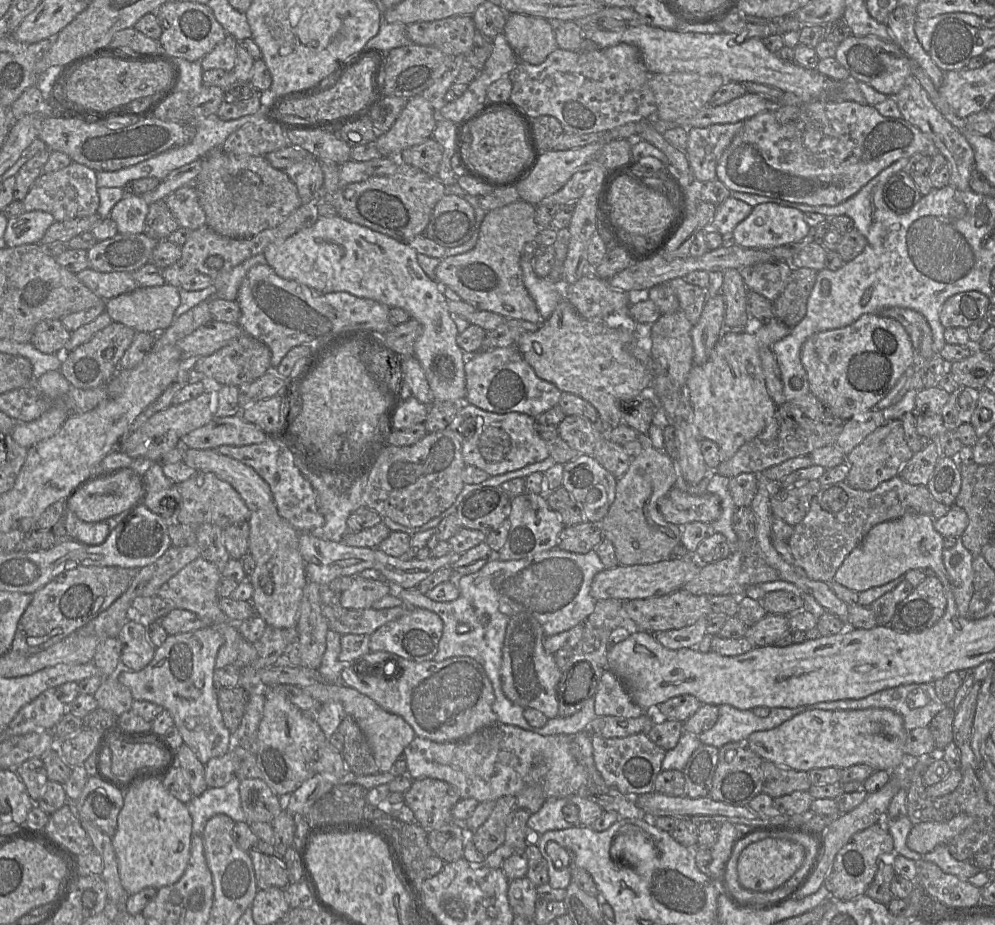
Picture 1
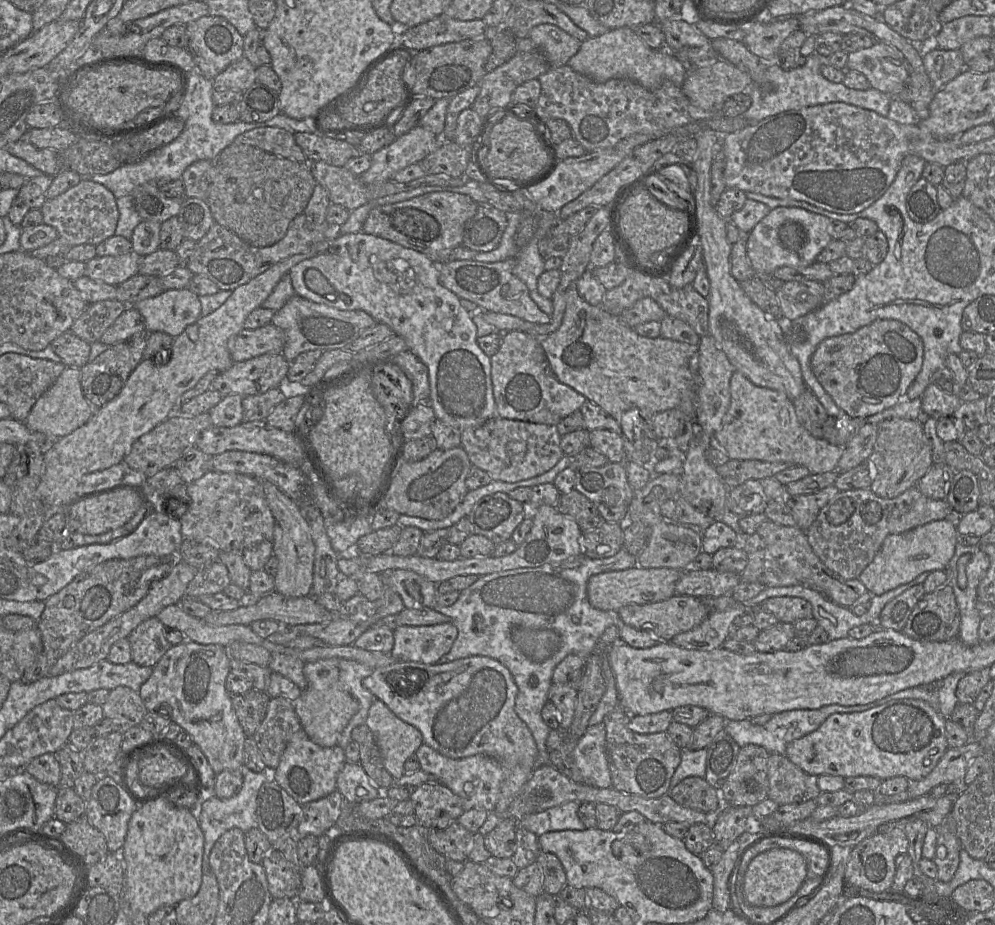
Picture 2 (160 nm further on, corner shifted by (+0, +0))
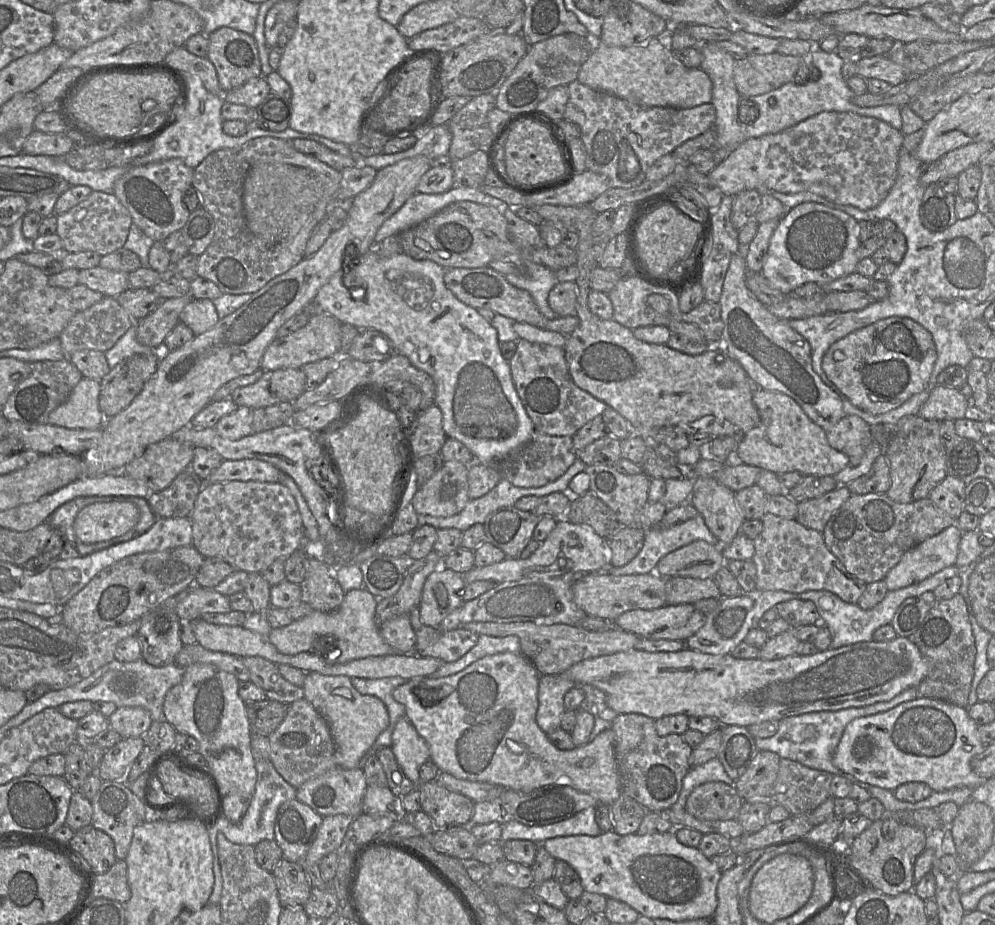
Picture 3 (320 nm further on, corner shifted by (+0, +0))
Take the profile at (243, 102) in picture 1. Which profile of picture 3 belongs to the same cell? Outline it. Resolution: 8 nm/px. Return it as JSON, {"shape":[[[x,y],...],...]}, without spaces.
{"shape":[[[270,92],[255,108],[254,126],[264,130],[281,132],[289,127],[291,116],[290,102]]]}

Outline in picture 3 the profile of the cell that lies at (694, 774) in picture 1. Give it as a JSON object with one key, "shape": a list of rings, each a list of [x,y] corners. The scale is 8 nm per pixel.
{"shape":[[[721,727],[722,741],[717,755],[728,776],[736,781],[755,758],[759,749],[754,736],[746,727]]]}

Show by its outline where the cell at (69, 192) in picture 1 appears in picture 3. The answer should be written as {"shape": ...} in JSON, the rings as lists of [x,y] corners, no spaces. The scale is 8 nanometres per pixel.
{"shape":[[[93,190],[82,202],[57,216],[56,234],[61,238],[63,251],[94,251],[101,256],[124,247],[132,218],[114,194]]]}

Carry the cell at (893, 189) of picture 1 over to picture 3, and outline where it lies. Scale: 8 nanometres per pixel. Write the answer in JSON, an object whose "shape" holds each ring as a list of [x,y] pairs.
{"shape":[[[937,184],[926,186],[919,215],[921,223],[928,230],[944,231],[958,220],[955,211],[955,195],[945,192]]]}

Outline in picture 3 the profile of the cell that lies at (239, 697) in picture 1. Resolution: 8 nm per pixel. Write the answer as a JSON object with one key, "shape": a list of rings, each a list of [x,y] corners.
{"shape":[[[268,698],[246,703],[251,734],[255,733],[268,737],[283,722],[289,706],[290,704]]]}

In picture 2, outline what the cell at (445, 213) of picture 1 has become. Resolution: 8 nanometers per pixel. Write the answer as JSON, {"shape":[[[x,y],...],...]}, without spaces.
{"shape":[[[478,203],[476,214],[466,223],[462,246],[489,252],[495,249],[507,228],[509,215],[489,203]]]}

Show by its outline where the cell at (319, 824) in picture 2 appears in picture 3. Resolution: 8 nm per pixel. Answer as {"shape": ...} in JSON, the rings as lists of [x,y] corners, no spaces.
{"shape":[[[345,814],[323,817],[317,836],[305,857],[306,862],[318,865],[323,857],[337,852],[352,821],[353,817]]]}

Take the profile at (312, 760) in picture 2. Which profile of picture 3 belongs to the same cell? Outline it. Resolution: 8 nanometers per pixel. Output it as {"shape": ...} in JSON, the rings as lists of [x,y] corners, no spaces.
{"shape":[[[338,766],[297,788],[296,798],[323,817],[345,814],[355,818],[363,813],[362,801],[367,786],[361,768]]]}

